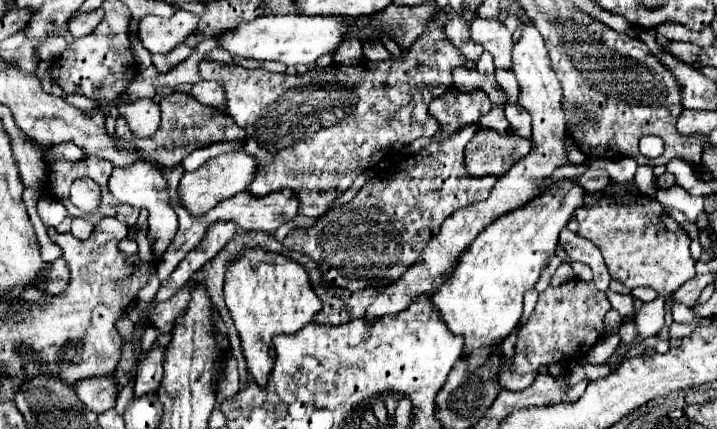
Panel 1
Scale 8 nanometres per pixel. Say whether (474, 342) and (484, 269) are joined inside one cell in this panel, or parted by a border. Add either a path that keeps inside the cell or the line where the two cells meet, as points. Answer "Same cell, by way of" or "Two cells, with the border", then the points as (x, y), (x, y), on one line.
Same cell, by way of (476, 340), (472, 301)

